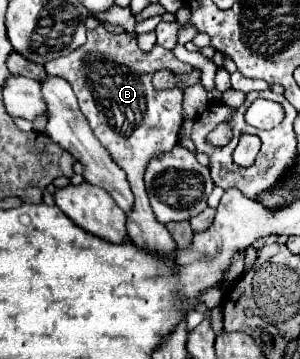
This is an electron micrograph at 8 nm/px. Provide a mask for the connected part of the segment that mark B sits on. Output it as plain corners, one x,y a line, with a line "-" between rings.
98,25
96,29
88,31
88,39
80,49
58,57
44,67
50,75
70,81
80,109
92,127
92,133
128,175
134,193
132,213
126,221
128,237
138,245
148,247
150,251
154,249
154,253
172,253
176,243
170,237
166,225
158,223
150,209
144,187
144,169
154,155
170,151
178,143
178,133
184,121
182,89
176,87
168,91
156,91
152,87
152,75
158,69
190,73
192,65
178,61
172,51
160,45
156,45
152,53
142,53
136,39
132,39
128,33
112,35

